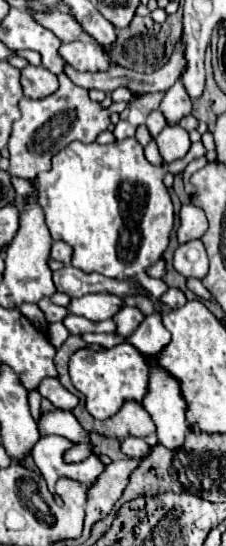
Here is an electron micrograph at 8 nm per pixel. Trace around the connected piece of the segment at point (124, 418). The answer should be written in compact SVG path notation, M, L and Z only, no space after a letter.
M79 396L79 404L71 410L73 416L81 422L83 430L87 434L97 432L101 436L107 438L117 438L117 440L125 440L129 436L137 436L137 438L145 438L149 434L155 432L153 420L149 418L147 410L137 404L137 402L127 402L113 418L107 420L97 420L93 418L83 404L83 396Z

